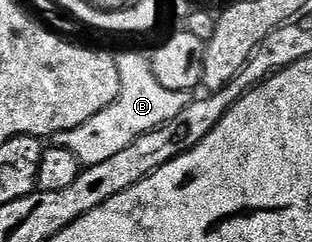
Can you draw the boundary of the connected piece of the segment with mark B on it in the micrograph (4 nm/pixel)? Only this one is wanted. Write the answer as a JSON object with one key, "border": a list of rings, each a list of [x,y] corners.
{"border":[[[136,51],[119,52],[116,64],[120,74],[118,97],[114,97],[114,101],[106,105],[102,113],[94,113],[90,121],[51,136],[51,146],[70,149],[70,153],[78,157],[81,168],[102,165],[102,161],[107,161],[121,149],[126,149],[126,145],[134,145],[134,141],[138,141],[142,133],[150,133],[150,129],[158,129],[166,125],[166,121],[178,117],[178,113],[182,113],[182,109],[186,109],[190,101],[189,92],[166,89],[158,82],[158,77],[154,77],[152,60],[147,54],[139,55]]]}

